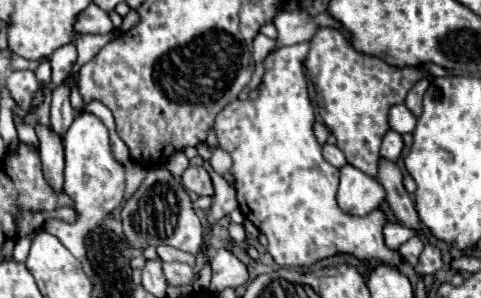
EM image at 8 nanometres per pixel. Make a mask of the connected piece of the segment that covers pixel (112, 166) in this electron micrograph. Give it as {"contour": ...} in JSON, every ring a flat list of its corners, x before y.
{"contour":[[86,111,78,113,78,117,70,125,62,141,64,141,65,155,64,193,68,193,74,199,76,209,80,211,80,219,74,224,59,224,57,220,50,219,42,228,50,235,58,237,60,243,66,249,70,249,74,257,78,257,88,277,92,277,92,267,88,265,88,259,84,257,84,237,88,235,90,229,94,229,100,221,104,221,110,211,122,205,124,185,126,185,124,167,112,155,106,125,92,113,86,113]]}

